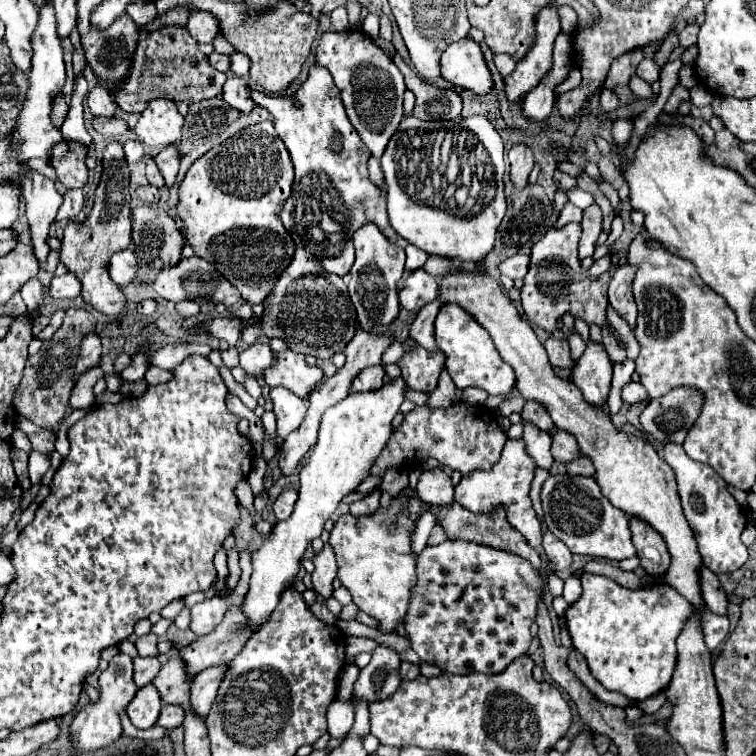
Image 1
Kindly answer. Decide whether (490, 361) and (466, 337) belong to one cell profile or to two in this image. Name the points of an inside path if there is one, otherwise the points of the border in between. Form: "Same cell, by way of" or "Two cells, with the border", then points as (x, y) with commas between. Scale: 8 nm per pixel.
Same cell, by way of (481, 350)

